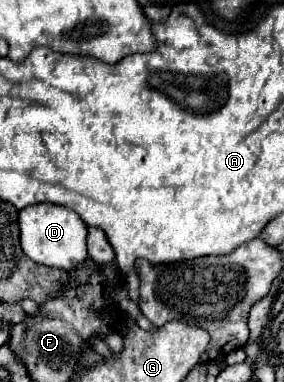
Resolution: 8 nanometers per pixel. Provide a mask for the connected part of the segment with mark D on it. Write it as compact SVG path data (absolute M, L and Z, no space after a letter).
M33 204L19 212L19 230L21 230L21 248L37 264L73 270L87 258L87 226L85 222L69 208L53 204Z

